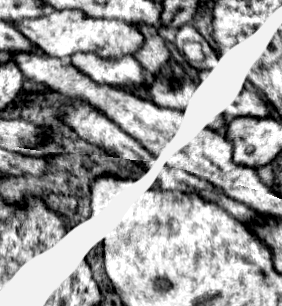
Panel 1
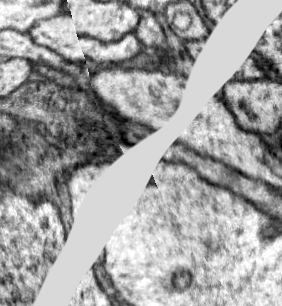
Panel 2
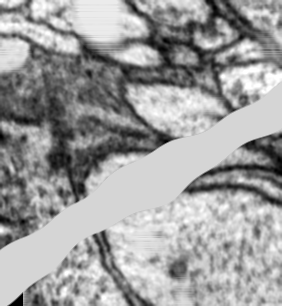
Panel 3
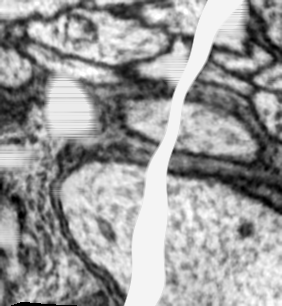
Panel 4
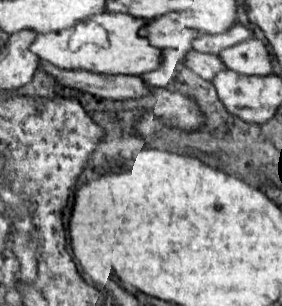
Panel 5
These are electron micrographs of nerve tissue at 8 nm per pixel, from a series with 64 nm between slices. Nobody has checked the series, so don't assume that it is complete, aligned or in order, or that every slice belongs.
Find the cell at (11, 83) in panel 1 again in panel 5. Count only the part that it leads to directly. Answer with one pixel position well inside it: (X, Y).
(16, 66)

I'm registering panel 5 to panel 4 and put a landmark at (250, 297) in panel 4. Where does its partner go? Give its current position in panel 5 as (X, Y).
(232, 278)

